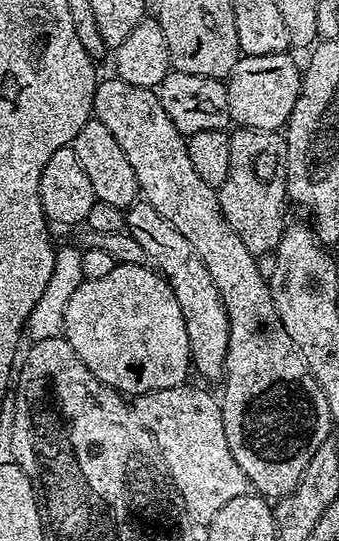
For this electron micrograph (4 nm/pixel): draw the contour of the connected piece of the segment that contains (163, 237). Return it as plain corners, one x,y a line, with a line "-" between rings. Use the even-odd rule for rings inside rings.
138,199
125,210
125,228
143,246
146,258
154,261
156,272
164,277
171,291
175,291
175,299
179,299
179,311
183,311
183,323
187,327
192,368
205,377
224,378
229,320
215,281
211,279
211,271
207,271
203,259
199,259
195,247
191,247
191,243
187,243
187,239
183,239
177,228
163,219
149,201

